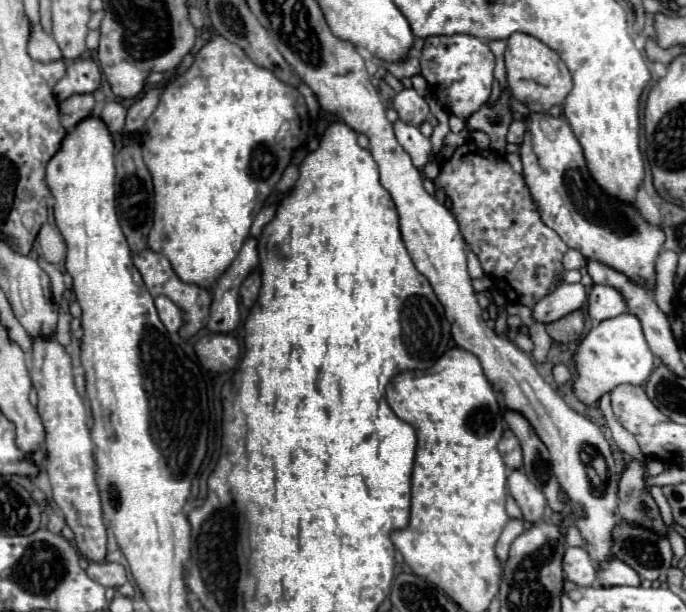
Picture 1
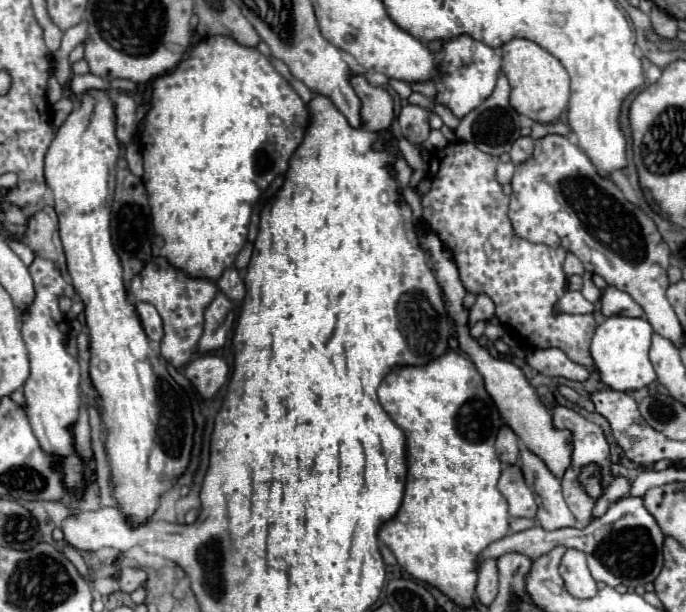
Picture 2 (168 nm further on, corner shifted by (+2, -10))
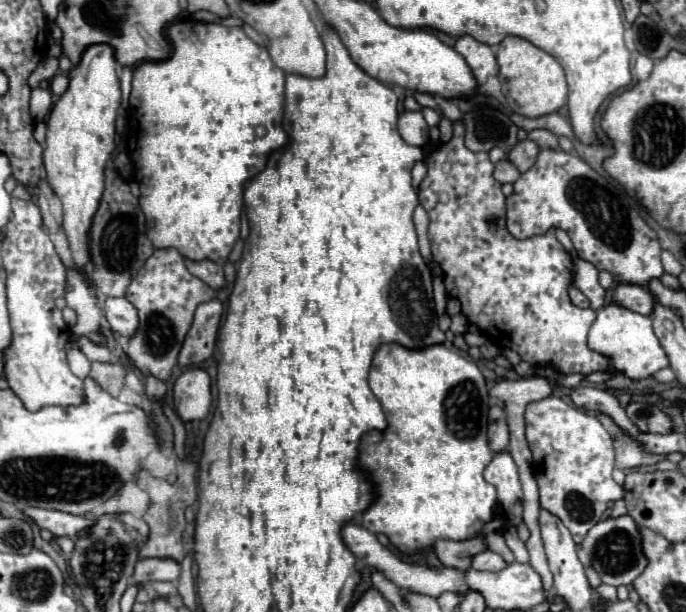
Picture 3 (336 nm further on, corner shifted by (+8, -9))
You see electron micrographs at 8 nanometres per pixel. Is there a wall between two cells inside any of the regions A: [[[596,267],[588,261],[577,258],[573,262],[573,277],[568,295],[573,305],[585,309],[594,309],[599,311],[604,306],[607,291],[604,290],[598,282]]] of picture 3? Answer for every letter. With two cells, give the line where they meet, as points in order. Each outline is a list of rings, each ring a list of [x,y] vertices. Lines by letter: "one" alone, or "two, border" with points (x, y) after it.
A: two, border (571, 286), (575, 286), (586, 297), (590, 307)

